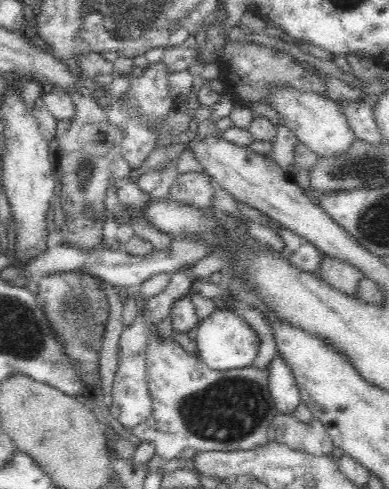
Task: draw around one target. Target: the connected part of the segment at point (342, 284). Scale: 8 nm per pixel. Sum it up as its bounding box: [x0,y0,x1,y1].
[318,254,364,297]

